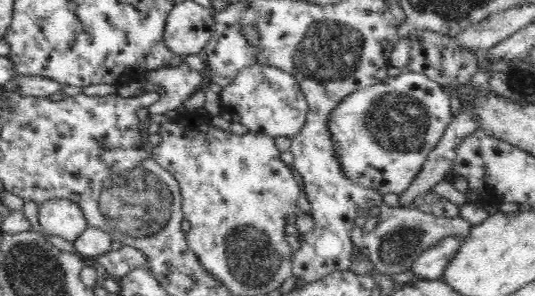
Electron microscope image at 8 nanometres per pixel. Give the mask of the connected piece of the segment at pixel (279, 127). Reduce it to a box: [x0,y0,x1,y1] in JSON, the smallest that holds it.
[220,64,309,138]

